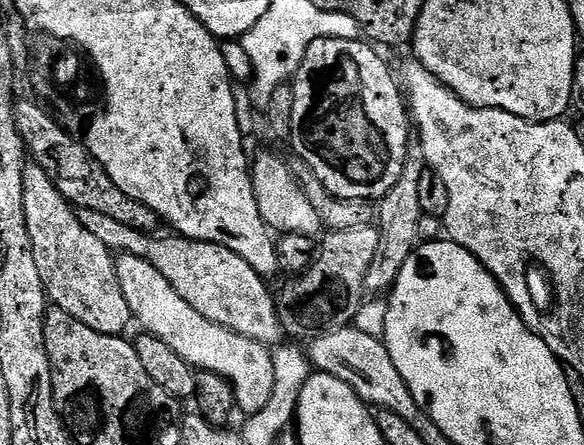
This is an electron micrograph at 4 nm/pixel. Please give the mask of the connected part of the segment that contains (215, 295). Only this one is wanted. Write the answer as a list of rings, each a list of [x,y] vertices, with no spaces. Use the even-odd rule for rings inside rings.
[[[76,209],[76,218],[94,239],[99,239],[113,253],[128,253],[136,258],[144,258],[158,271],[162,272],[166,281],[193,307],[200,315],[221,325],[238,335],[260,341],[272,347],[282,337],[280,317],[276,311],[275,296],[269,293],[265,278],[254,271],[234,251],[222,247],[221,244],[209,241],[190,240],[188,237],[171,235],[162,239],[147,233],[138,232],[136,228],[126,227],[124,223],[115,222],[108,215],[98,211]]]

